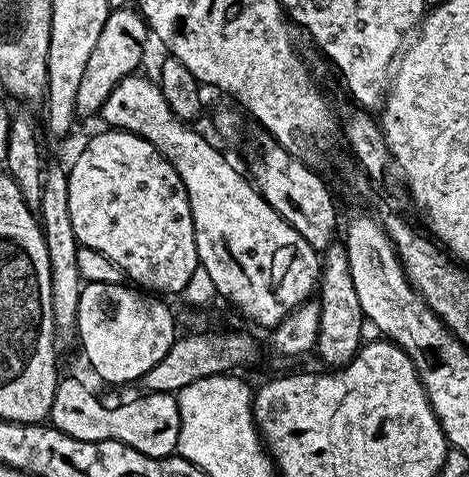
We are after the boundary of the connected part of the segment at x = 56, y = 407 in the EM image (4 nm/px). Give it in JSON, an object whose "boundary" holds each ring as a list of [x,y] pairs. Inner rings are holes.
{"boundary":[[[62,375],[55,386],[55,399],[51,404],[48,423],[63,434],[83,442],[114,440],[151,458],[174,455],[179,442],[179,406],[176,395],[171,392],[145,392],[140,395],[126,404],[108,408],[83,381]]]}

